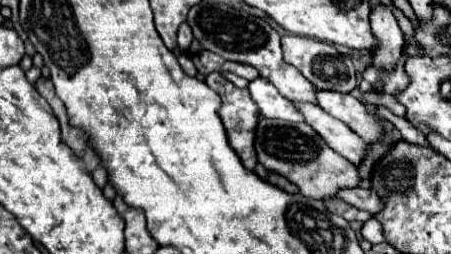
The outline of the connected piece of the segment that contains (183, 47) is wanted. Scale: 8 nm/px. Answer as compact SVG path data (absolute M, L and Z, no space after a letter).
M183 24L179 28L179 50L181 52L187 52L189 46L191 46L191 40L193 40L193 34L191 34L191 28L187 24Z

